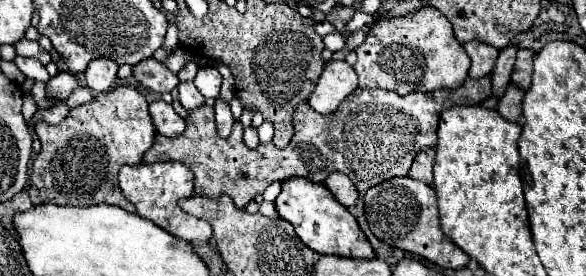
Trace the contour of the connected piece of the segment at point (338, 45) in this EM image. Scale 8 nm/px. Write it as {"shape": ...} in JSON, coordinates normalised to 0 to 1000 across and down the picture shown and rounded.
{"shape":[[[565,116],[565,123],[551,130],[551,145],[555,145],[555,174],[561,174],[565,188],[575,188],[589,167],[589,138],[578,116]]]}

